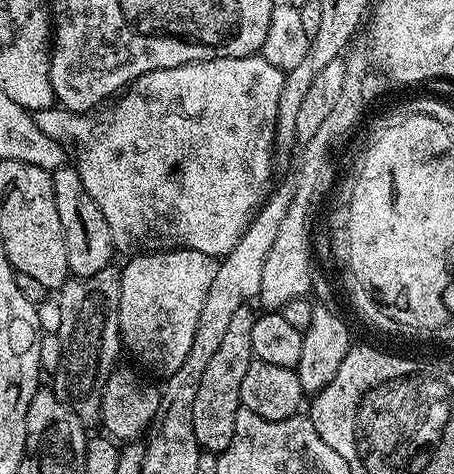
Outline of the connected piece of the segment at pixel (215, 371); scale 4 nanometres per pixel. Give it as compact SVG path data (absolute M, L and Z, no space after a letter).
M244 306L235 311L220 339L219 350L211 358L207 370L203 370L203 379L199 382L199 391L195 394L193 421L195 422L195 438L202 450L209 454L220 454L231 446L231 438L235 434L235 414L241 406L241 387L247 370L255 363L251 350L251 326L255 326L255 312Z

